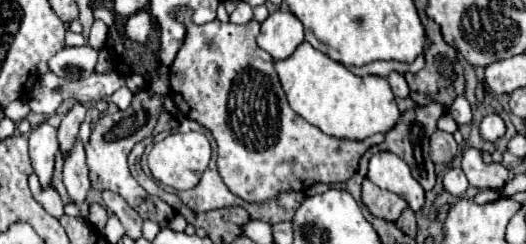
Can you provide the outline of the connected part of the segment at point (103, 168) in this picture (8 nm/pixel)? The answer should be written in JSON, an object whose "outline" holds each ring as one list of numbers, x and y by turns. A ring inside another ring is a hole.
{"outline":[[137,91,137,95,133,97,131,105,125,109,125,111,117,111,113,115,103,115,93,131,91,131,91,137,89,137,89,143,85,147,85,155,87,155,87,169,89,169,89,181,91,181,91,187,97,189,97,191,113,191,117,189,117,193,139,213,141,219,151,219,151,221,157,221,161,227,165,225,163,219,169,219,171,215,175,215,175,211,165,203,161,201,159,197,155,195,149,195,135,179,133,175,129,173,129,167,127,167,127,155,131,151,131,147,145,139,145,137,151,137,153,133,153,127,157,123,157,117,159,117,159,111,161,109,167,109,169,113,175,113,175,103,169,99,169,97,161,97,161,95,147,95,147,91]]}

